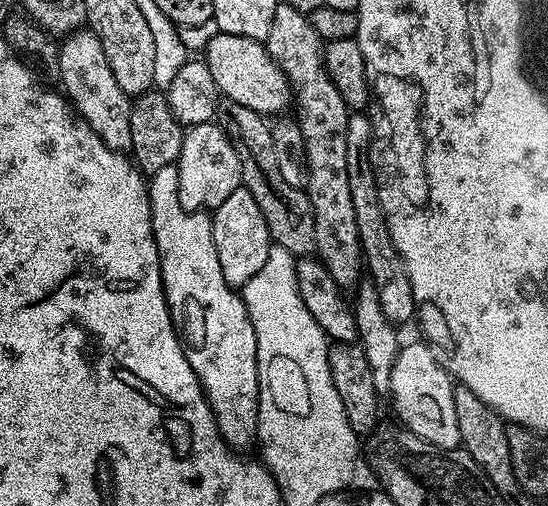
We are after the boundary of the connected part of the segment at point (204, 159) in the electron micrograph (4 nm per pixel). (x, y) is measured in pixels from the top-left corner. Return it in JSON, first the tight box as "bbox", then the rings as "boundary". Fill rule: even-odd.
{"bbox":[175,122,241,212],"boundary":[[[209,122],[206,124],[193,124],[185,131],[180,159],[175,166],[178,170],[178,198],[182,206],[188,212],[201,210],[214,210],[222,202],[226,202],[227,196],[236,188],[241,187],[240,178],[241,158],[239,152],[230,142],[230,138],[224,133],[219,123]]]}

